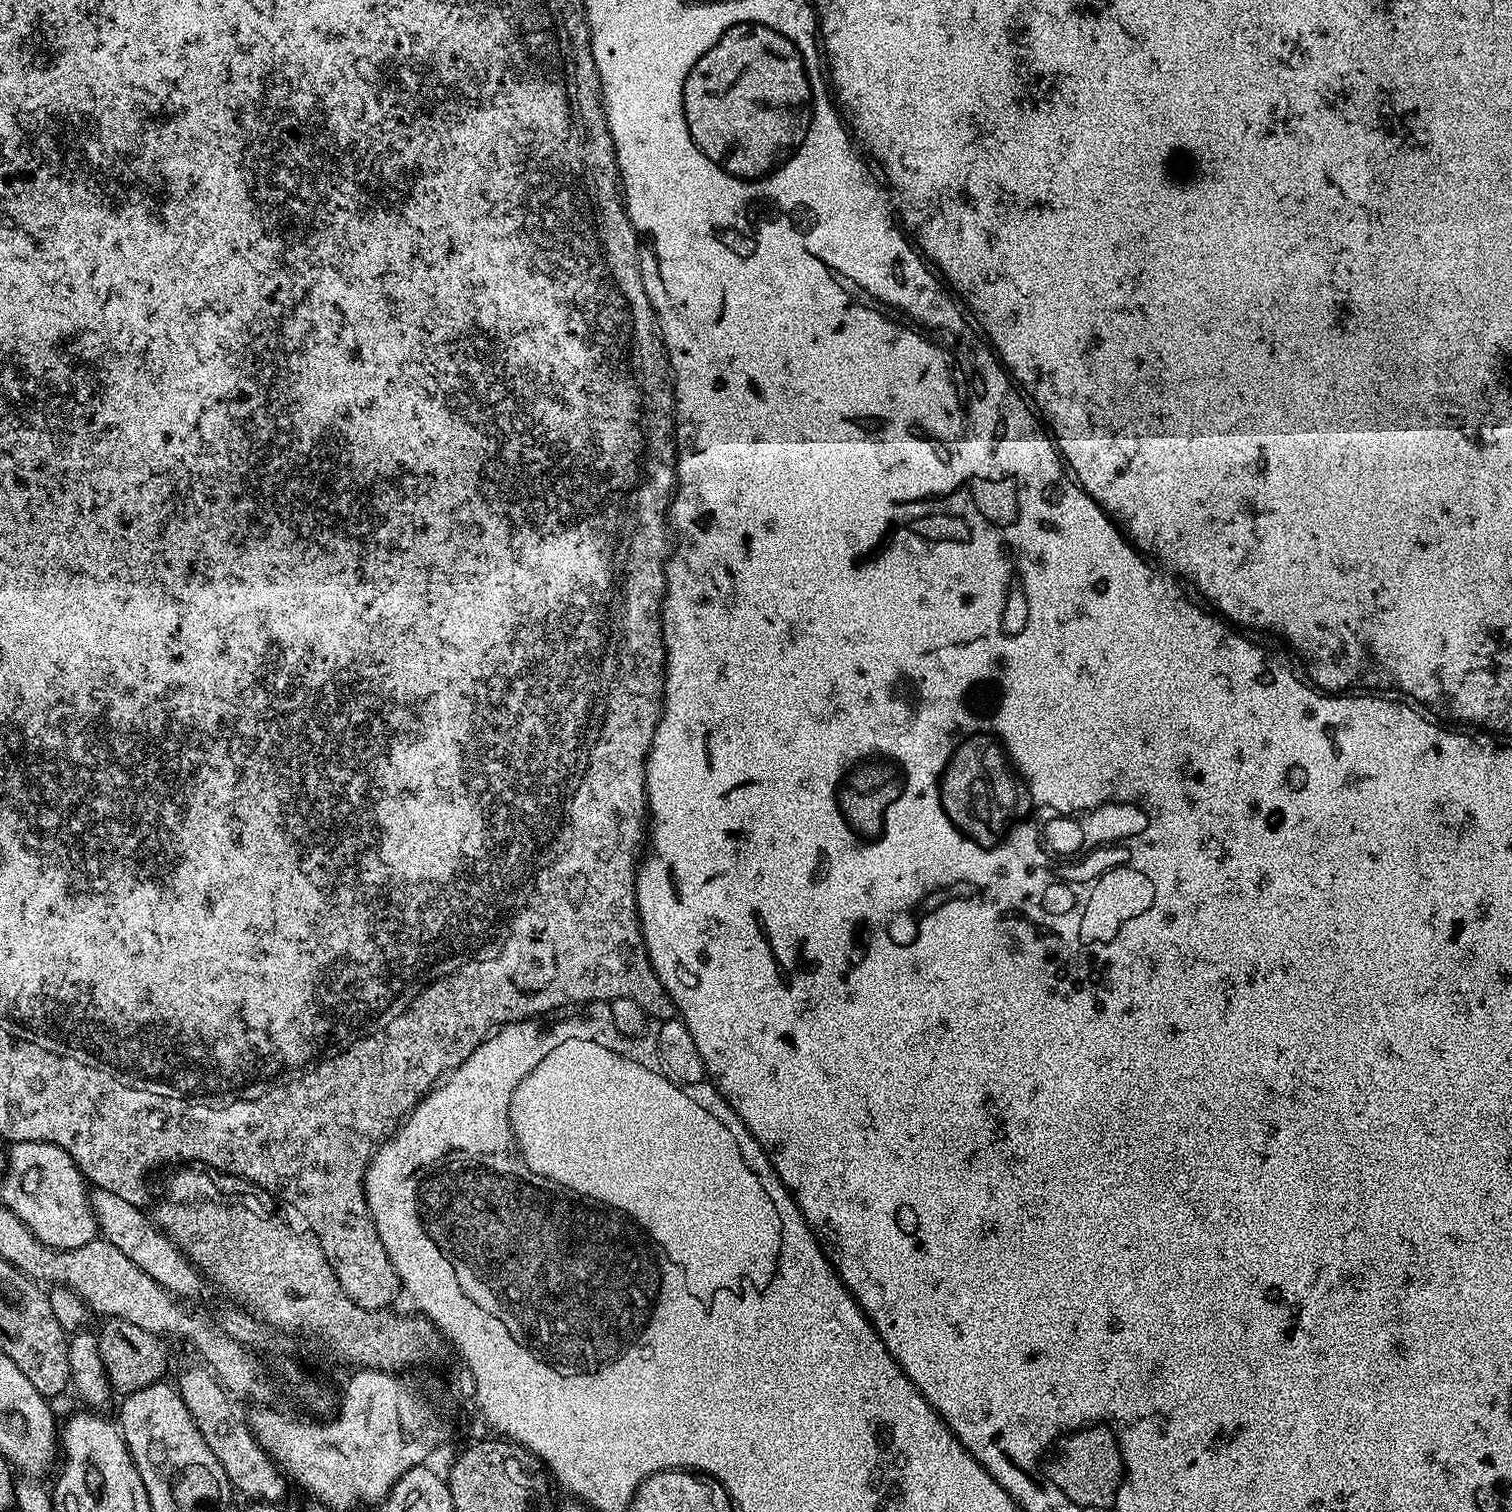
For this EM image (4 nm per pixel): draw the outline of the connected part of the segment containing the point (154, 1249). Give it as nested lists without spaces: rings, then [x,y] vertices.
[[[97,1187],[91,1189],[90,1199],[99,1235],[118,1246],[118,1250],[122,1250],[122,1254],[126,1254],[126,1258],[138,1266],[138,1270],[150,1274],[154,1282],[158,1282],[177,1298],[196,1296],[206,1288],[204,1277],[186,1259],[180,1247],[154,1223],[153,1217],[143,1212],[145,1209],[141,1205],[126,1202],[118,1198],[118,1194],[110,1194],[110,1190]]]

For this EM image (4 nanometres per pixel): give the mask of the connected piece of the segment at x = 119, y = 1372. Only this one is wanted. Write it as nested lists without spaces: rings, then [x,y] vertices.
[[[108,1318],[103,1323],[98,1328],[96,1345],[102,1354],[102,1366],[106,1370],[113,1393],[126,1397],[165,1379],[164,1371],[168,1368],[167,1339],[155,1336],[150,1330],[142,1330],[142,1326],[134,1326],[134,1322]]]

